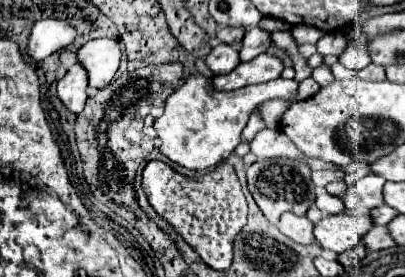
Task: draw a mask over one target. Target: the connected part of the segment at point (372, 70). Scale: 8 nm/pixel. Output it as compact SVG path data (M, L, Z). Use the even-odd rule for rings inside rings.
M369 64L367 68L363 68L363 70L359 72L359 76L361 76L363 80L373 80L373 82L385 80L385 72L383 72L383 68L377 66L377 64Z

